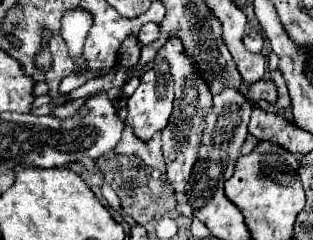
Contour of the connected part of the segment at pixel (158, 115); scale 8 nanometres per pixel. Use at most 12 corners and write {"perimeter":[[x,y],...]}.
{"perimeter":[[165,64],[143,74],[125,124],[149,142],[169,124],[173,78]]}

